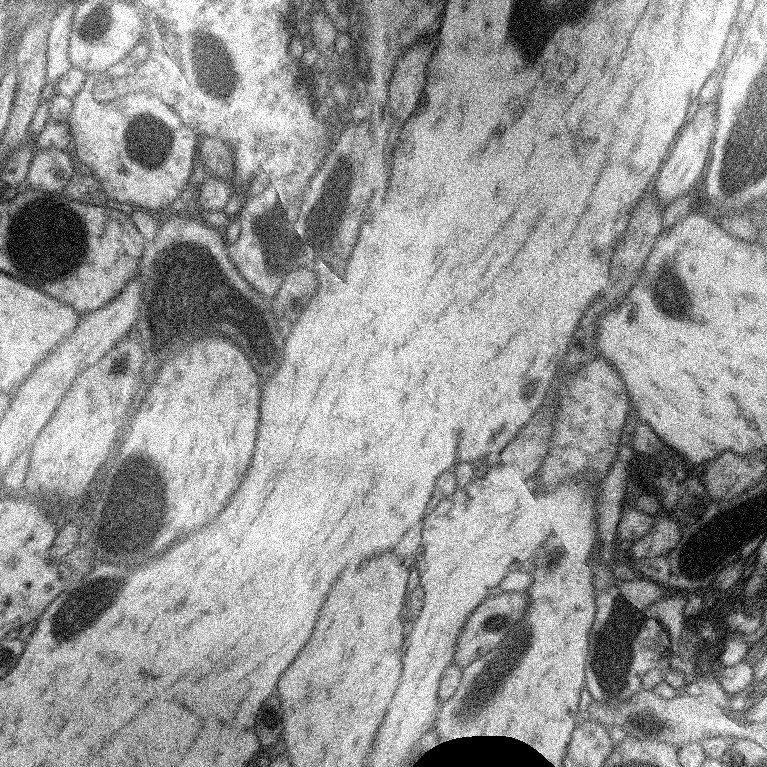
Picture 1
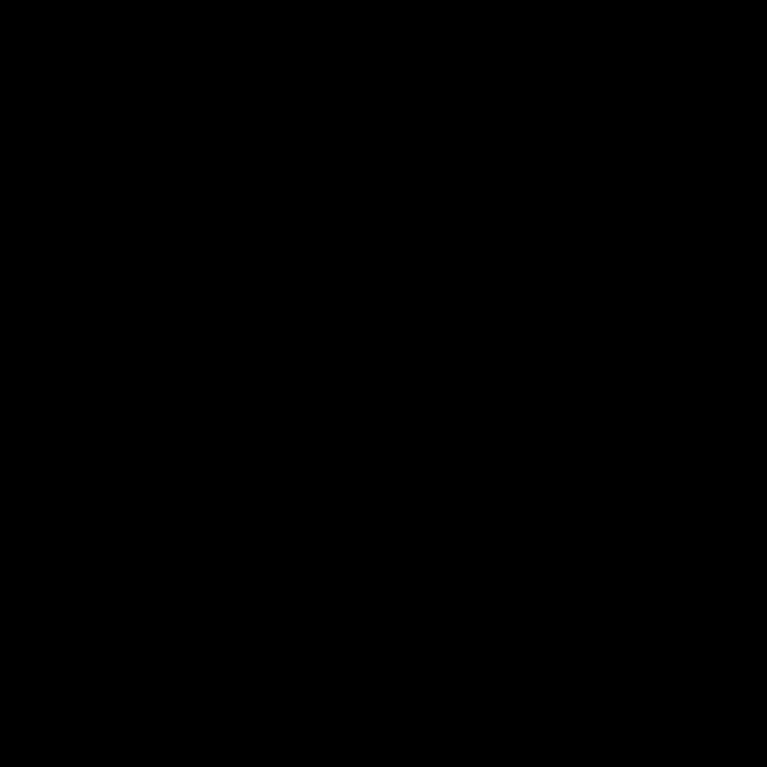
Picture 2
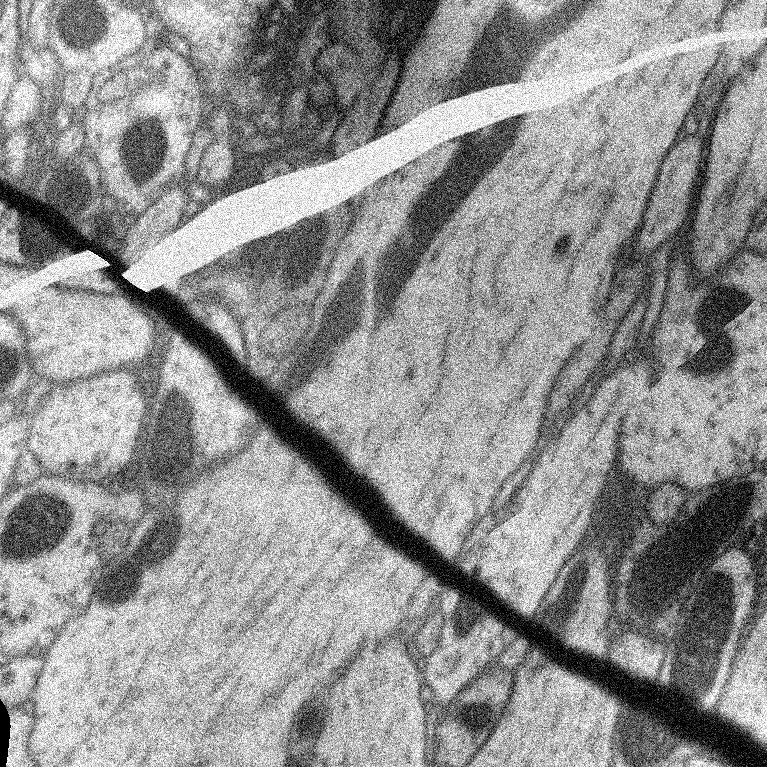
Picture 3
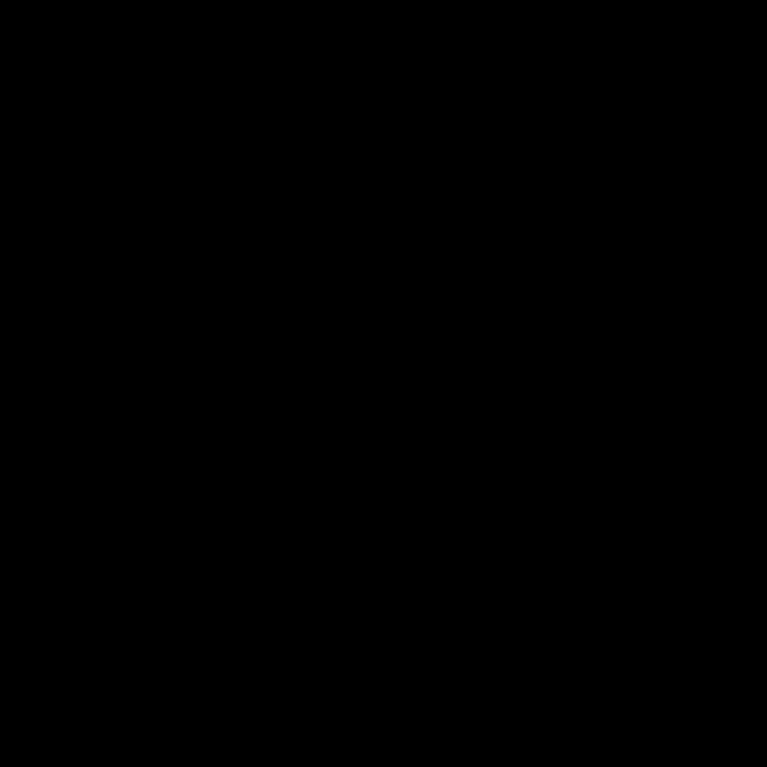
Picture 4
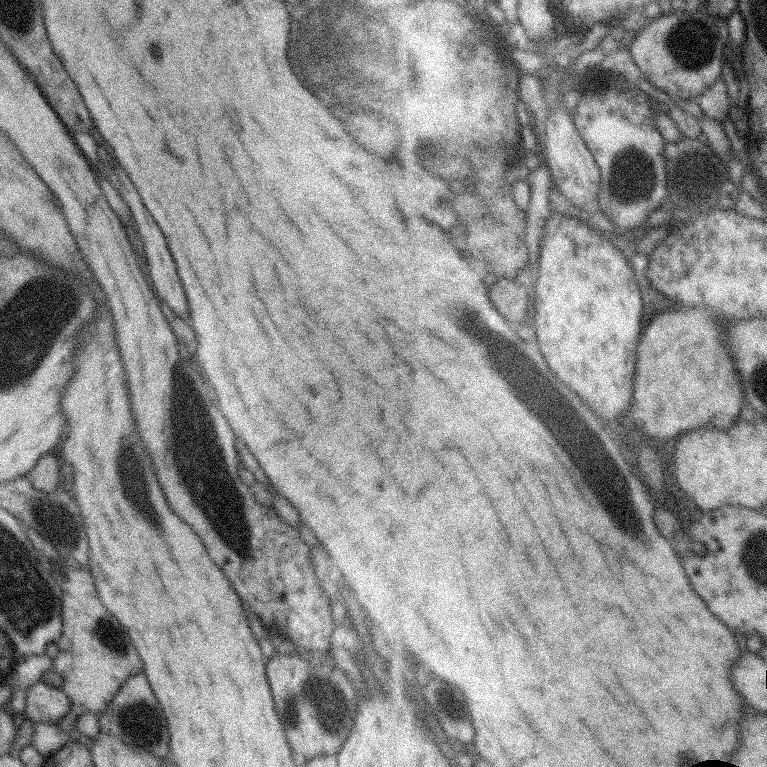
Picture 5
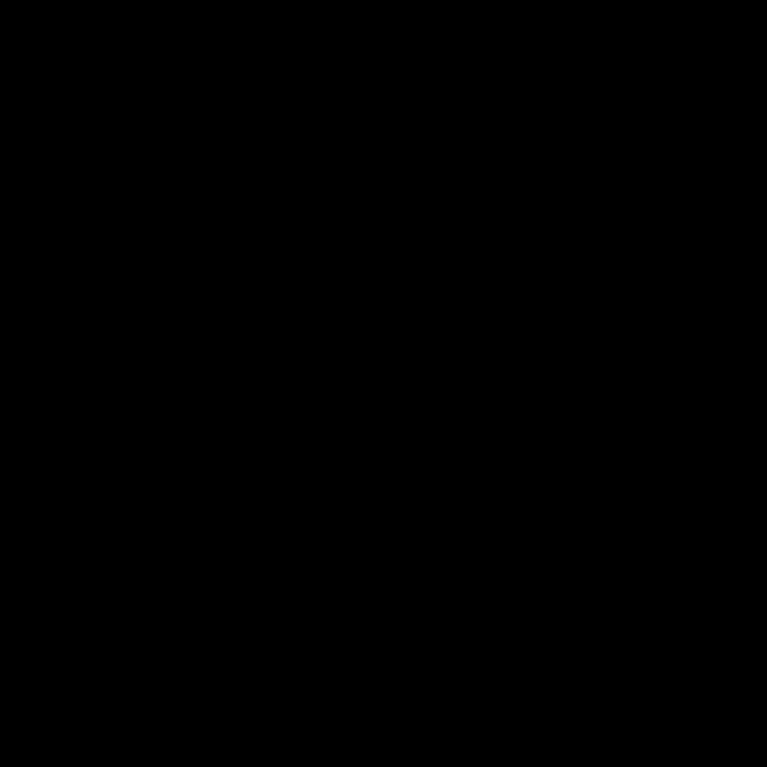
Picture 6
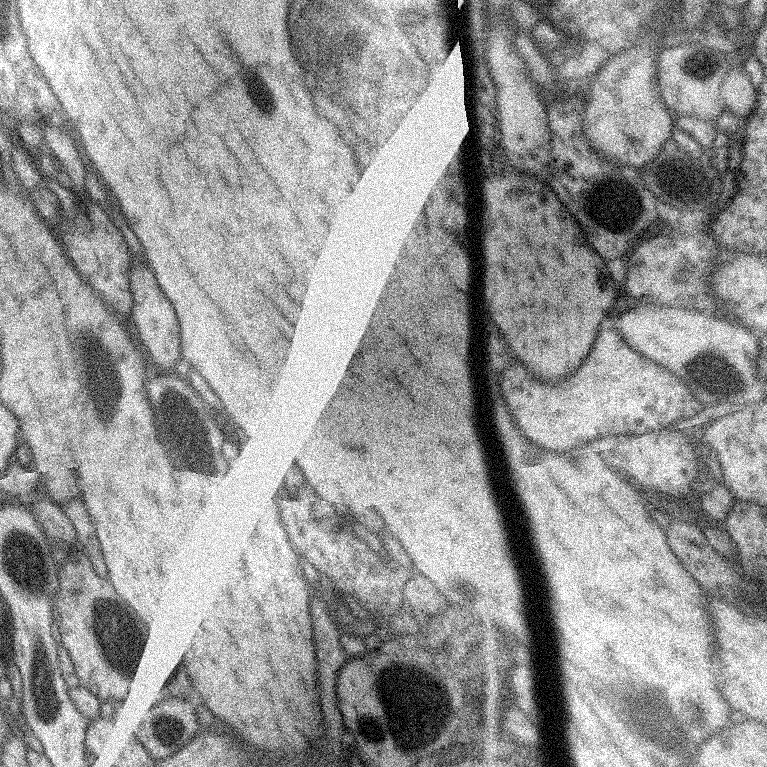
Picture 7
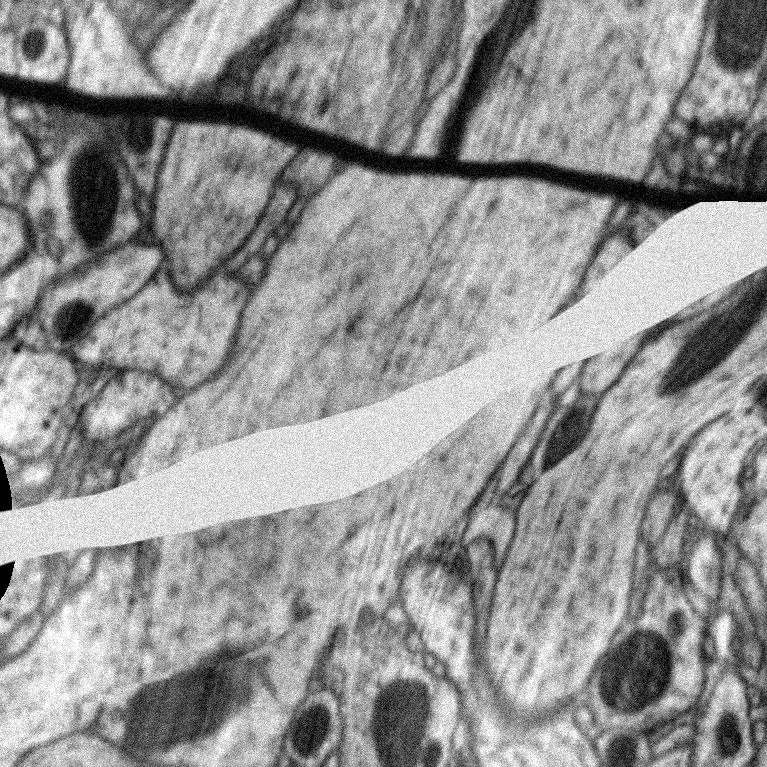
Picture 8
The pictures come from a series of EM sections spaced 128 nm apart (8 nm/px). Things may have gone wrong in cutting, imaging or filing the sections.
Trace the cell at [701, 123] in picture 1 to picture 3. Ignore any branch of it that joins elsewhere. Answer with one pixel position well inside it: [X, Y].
[668, 206]

